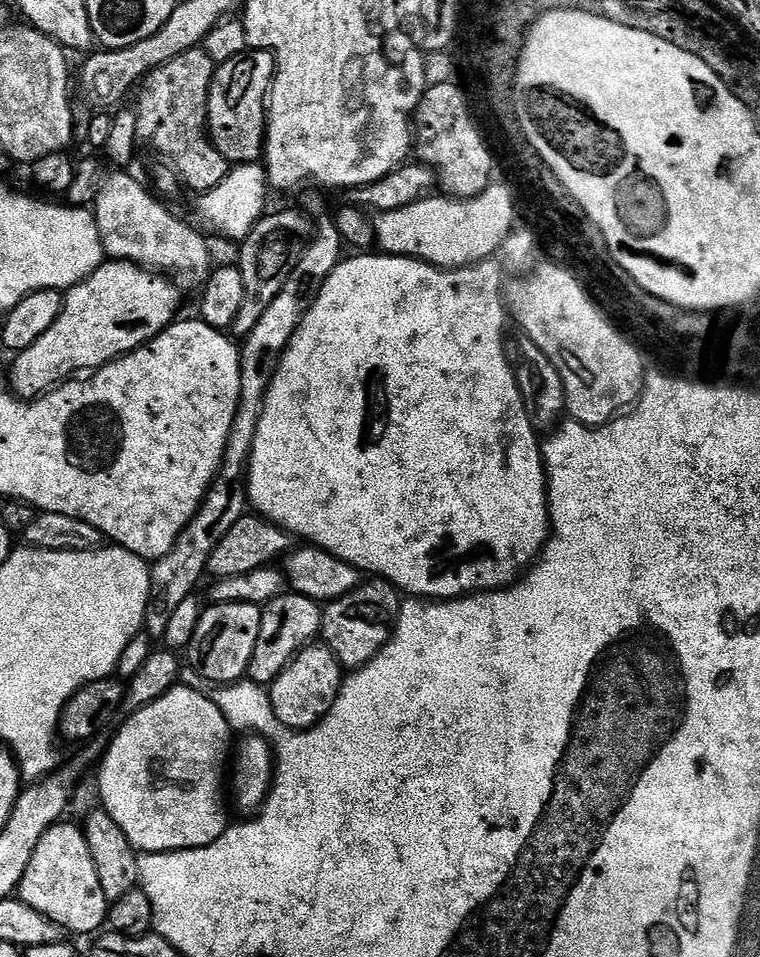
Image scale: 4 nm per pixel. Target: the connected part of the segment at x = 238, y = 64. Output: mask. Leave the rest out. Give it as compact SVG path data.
M249 50L247 52L243 52L238 58L230 58L230 62L226 62L225 64L217 67L214 78L212 79L212 85L208 91L208 135L211 136L212 144L218 150L218 154L222 154L226 159L228 159L229 165L254 164L261 159L264 150L264 137L268 126L268 106L266 101L269 99L270 89L275 75L276 58L267 50Z

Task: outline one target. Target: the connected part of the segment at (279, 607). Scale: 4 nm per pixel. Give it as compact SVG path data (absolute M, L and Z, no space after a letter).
M291 590L263 605L258 626L258 642L254 642L254 654L250 658L247 679L255 684L271 686L278 674L282 674L284 667L320 636L323 617L319 603Z

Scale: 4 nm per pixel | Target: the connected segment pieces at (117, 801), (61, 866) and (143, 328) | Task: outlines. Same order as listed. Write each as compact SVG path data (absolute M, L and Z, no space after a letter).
M196 686L174 687L166 694L162 694L162 698L150 702L150 706L131 713L127 717L128 721L121 726L120 733L113 738L112 744L110 740L102 759L99 761L99 764L101 763L99 803L110 814L110 818L114 818L114 822L118 822L118 826L122 826L122 834L126 834L126 838L131 842L132 847L136 849L137 853L181 852L183 848L205 848L213 844L230 827L228 812L224 809L224 800L220 797L220 775L223 772L225 775L226 765L229 763L230 753L234 748L234 740L232 744L234 733L231 726L226 722L226 718L222 718L222 710L218 710L218 706L214 706L211 695L204 693L203 696L199 690L200 688Z
M68 823L52 824L46 830L46 834L42 834L42 842L34 846L34 854L30 854L30 866L26 866L26 874L22 874L18 898L26 906L30 906L30 910L38 910L38 914L50 918L50 922L57 924L65 933L77 932L80 936L86 935L87 932L99 933L105 927L110 902L106 894L102 894L102 885L98 882L98 869L94 867L90 846L86 846L83 827L76 825L75 828Z
M109 259L81 284L67 289L54 326L50 326L34 346L15 353L10 375L12 391L21 400L35 400L77 374L102 368L142 347L177 319L179 291L181 289L163 274L149 272L128 260Z

